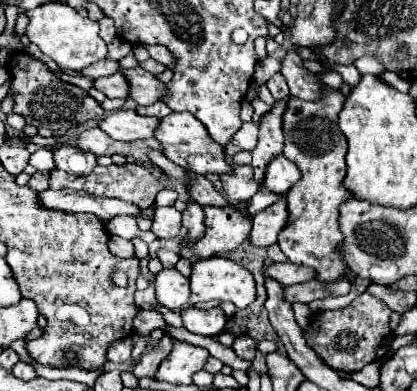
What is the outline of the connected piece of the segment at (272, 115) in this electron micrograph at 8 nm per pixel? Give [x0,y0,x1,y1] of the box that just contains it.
[251,101,287,183]

